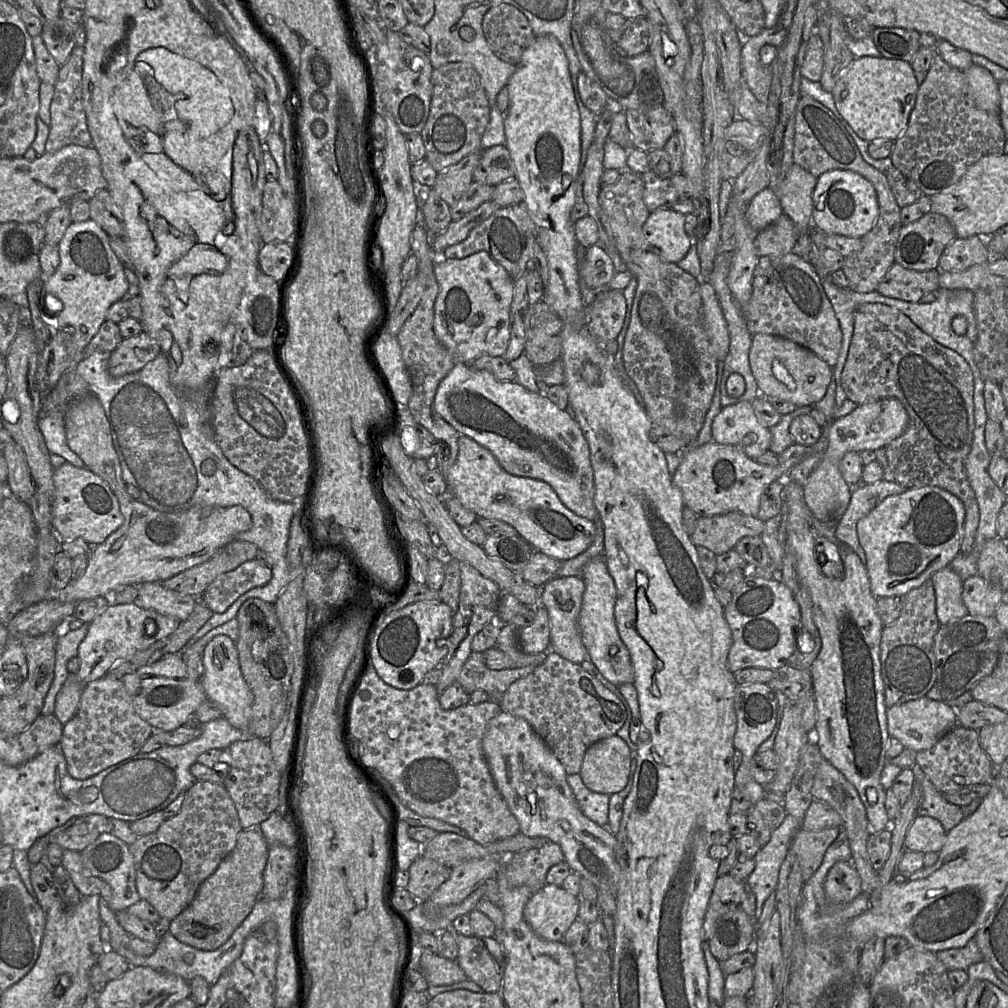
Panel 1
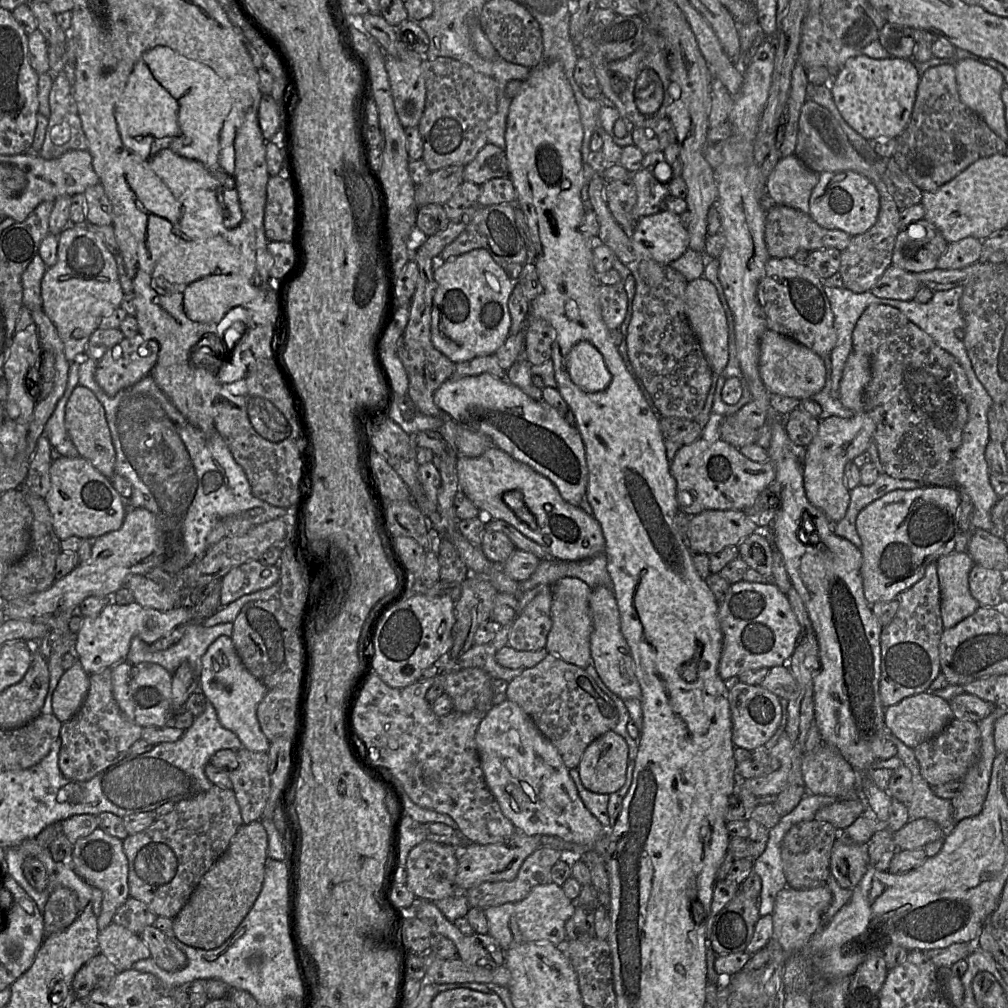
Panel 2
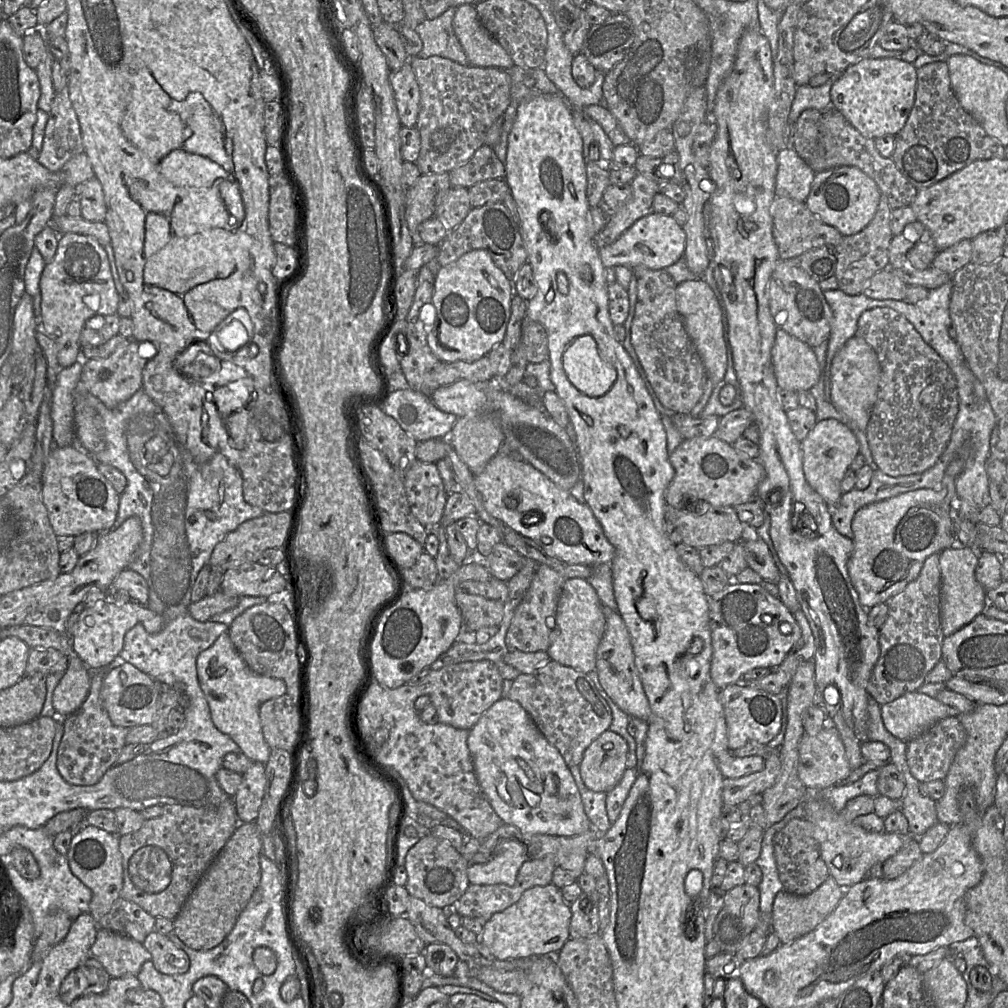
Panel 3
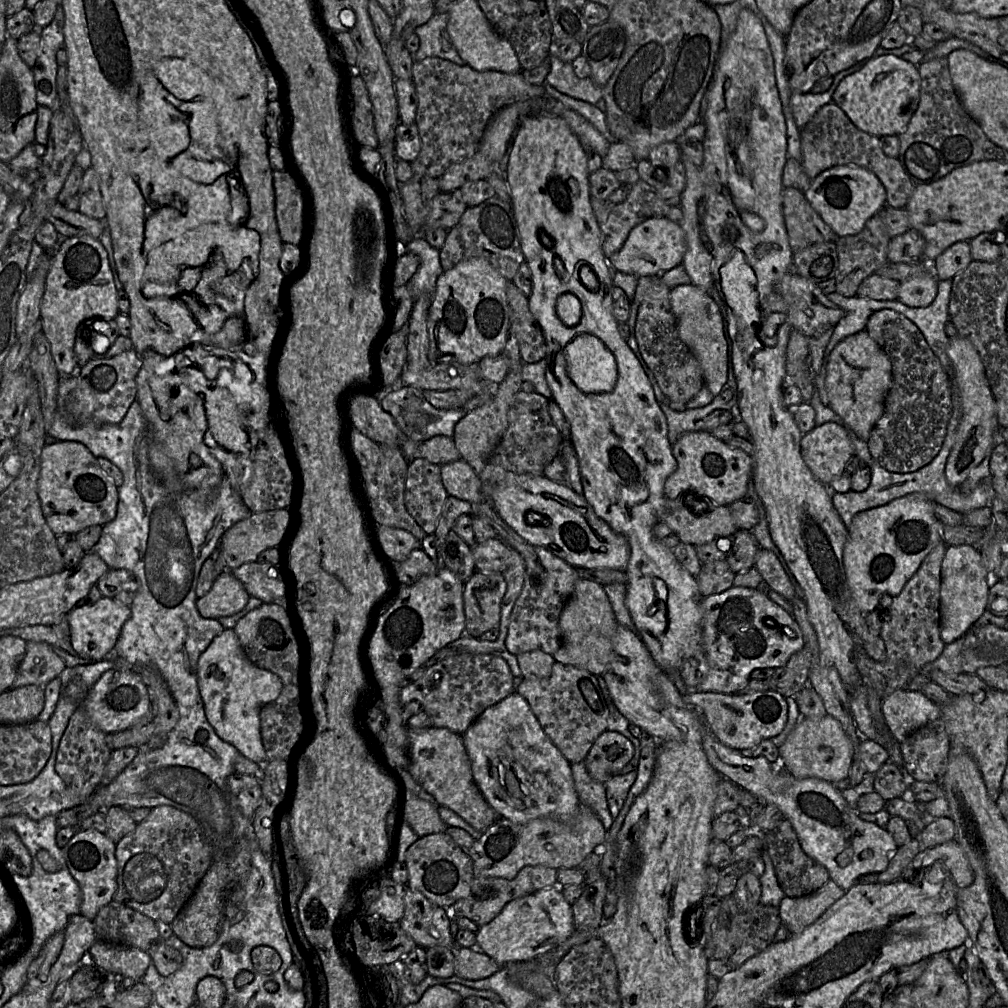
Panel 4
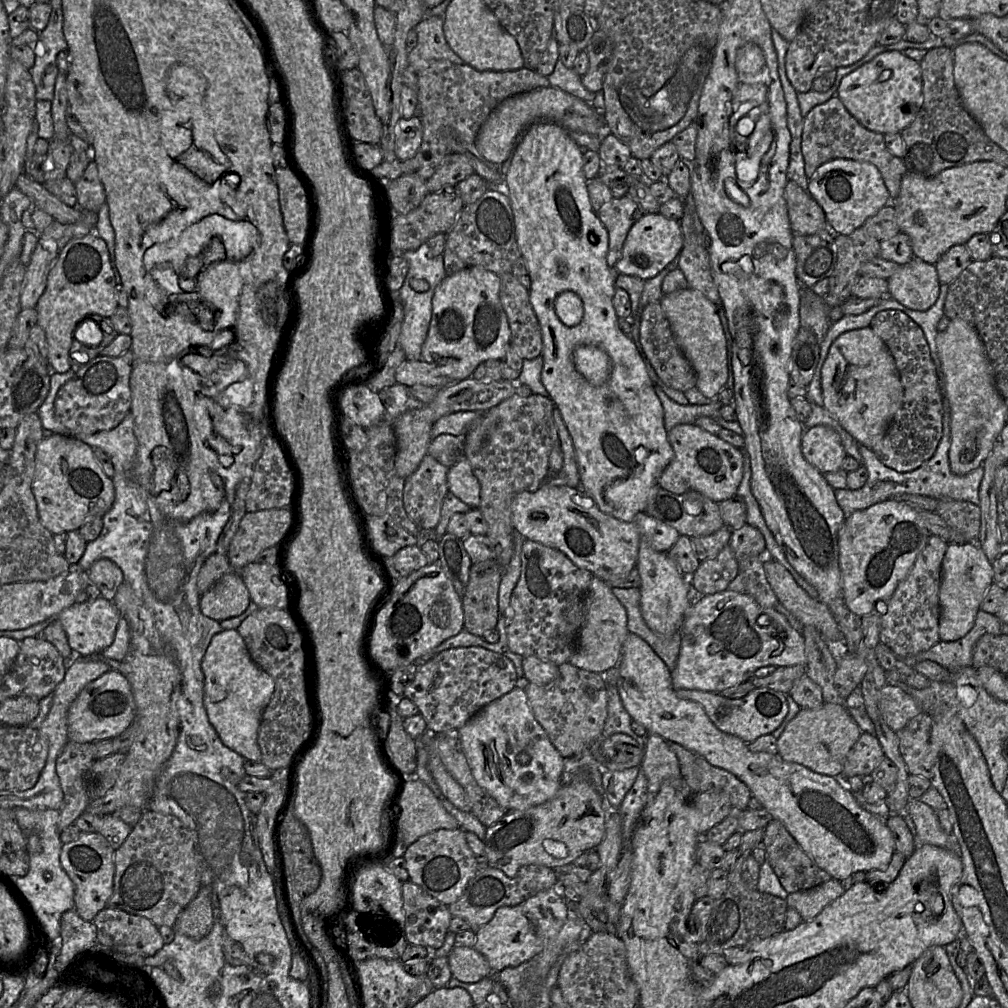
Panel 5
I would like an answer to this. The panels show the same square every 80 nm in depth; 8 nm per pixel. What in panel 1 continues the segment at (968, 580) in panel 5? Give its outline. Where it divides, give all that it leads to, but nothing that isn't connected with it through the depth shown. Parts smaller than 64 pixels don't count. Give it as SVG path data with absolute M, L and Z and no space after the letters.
M946 566L935 572L931 581L936 597L936 615L940 625L952 623L968 614L962 600L963 582Z

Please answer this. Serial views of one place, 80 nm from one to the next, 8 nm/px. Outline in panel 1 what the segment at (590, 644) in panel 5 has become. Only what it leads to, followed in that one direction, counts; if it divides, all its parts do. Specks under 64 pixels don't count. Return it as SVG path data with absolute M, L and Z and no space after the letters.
M581 576L555 577L542 587L539 587L539 589L539 604L547 608L550 618L550 645L553 652L577 664L581 664L585 660L590 660L589 653L582 642L578 627L578 619L585 592L585 582L583 578Z

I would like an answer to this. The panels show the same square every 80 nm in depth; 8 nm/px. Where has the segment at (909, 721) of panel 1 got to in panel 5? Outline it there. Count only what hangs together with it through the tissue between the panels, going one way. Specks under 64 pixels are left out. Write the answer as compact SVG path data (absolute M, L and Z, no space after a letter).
M889 684L880 691L879 709L885 722L895 733L921 712L909 694L899 686Z

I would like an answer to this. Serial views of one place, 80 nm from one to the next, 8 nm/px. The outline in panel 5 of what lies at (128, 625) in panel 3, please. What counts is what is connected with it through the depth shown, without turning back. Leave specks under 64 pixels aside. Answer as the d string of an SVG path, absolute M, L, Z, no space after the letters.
M100 596L93 601L74 603L62 610L56 619L61 623L74 655L97 656L113 643L121 617L115 604Z

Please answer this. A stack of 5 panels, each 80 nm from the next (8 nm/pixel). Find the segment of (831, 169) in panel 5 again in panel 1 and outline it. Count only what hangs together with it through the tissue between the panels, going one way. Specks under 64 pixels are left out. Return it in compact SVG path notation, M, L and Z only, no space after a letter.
M831 170L818 177L812 200L812 225L830 235L861 238L874 227L879 214L874 186L850 170Z

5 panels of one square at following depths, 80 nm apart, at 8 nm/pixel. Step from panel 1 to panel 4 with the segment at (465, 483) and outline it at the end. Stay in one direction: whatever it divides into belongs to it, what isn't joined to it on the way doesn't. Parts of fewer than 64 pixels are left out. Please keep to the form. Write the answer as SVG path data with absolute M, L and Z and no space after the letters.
M507 473L492 493L498 515L532 545L541 546L576 568L625 571L630 546L627 538L600 518L584 495L544 475Z

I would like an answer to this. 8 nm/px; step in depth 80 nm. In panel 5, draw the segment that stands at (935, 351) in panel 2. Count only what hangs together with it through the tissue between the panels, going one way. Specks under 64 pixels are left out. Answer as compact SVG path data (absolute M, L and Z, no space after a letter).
M883 310L872 319L870 328L883 340L893 356L904 392L901 407L872 451L885 466L900 473L910 472L934 455L942 437L943 399L935 364L923 330L907 314L899 310Z

